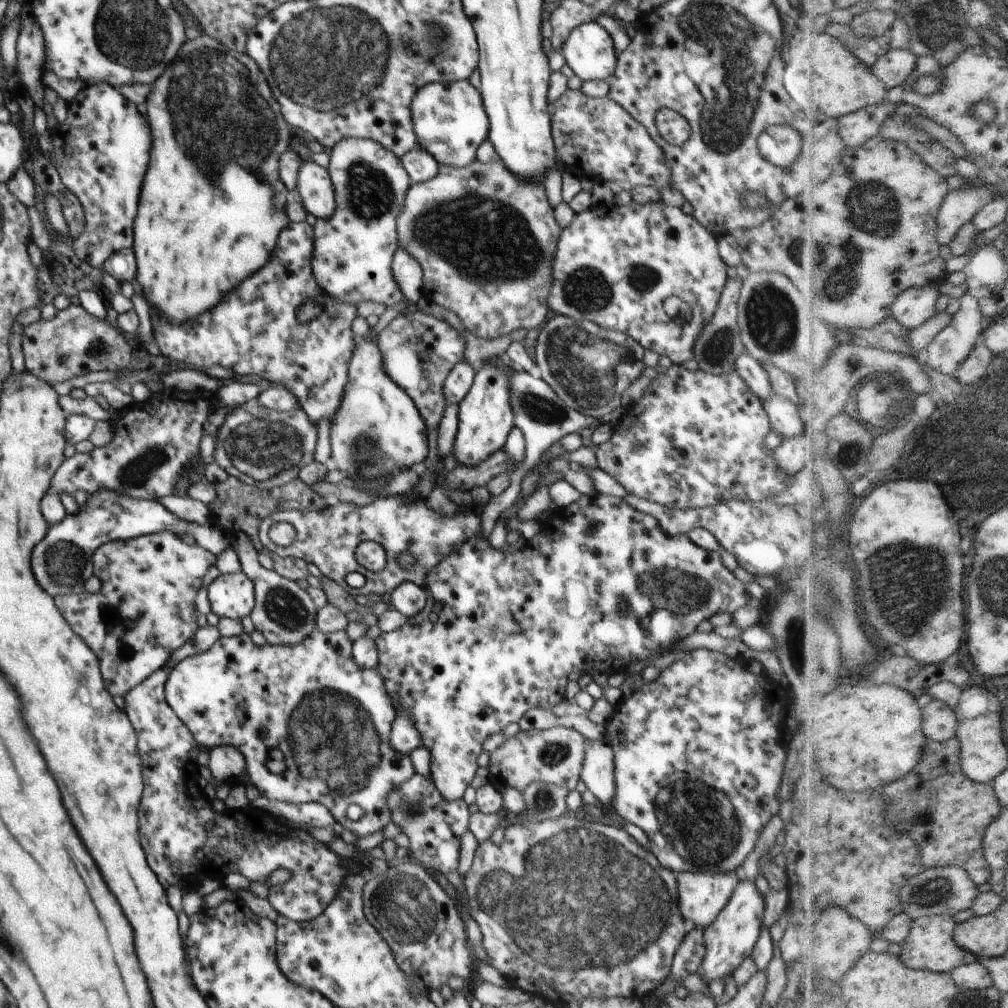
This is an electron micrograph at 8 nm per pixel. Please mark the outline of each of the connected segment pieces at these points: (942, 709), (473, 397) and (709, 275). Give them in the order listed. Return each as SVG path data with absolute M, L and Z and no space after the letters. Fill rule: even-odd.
M933 700L925 709L925 733L932 741L945 743L957 737L959 716L949 704Z
M500 356L486 360L475 373L470 390L459 402L457 433L452 449L458 464L475 467L504 448L506 437L515 426L511 407L511 389L509 388L510 369L514 368L506 364L506 360L502 360Z
M633 200L631 204L627 205L613 204L611 206L591 207L584 212L575 214L571 224L561 229L555 261L553 262L553 283L547 300L549 307L557 314L564 314L568 318L592 320L600 328L625 332L646 350L653 350L659 355L668 356L673 364L682 365L686 360L694 358L694 345L699 334L703 331L704 325L712 320L727 281L727 264L719 255L717 239L693 216L685 214L680 207L667 206L663 201L643 205Z

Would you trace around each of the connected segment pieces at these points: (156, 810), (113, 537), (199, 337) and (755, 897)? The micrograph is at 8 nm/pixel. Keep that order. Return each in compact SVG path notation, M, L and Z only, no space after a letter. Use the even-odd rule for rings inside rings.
M217 626L200 627L194 636L180 648L177 648L168 662L154 671L146 680L129 690L125 698L125 713L137 734L137 749L141 756L141 773L143 776L143 793L139 804L138 820L140 820L140 842L146 852L146 860L150 868L156 872L160 884L165 889L170 886L186 886L195 888L206 878L216 878L221 883L230 872L238 872L246 876L250 882L266 882L270 874L278 868L290 870L290 880L283 884L272 885L268 888L268 896L272 908L280 915L296 922L309 921L316 918L333 901L338 894L341 884L348 875L358 875L366 867L361 862L355 862L350 867L343 866L343 857L334 853L326 843L314 839L304 828L291 828L270 812L256 808L239 811L224 810L218 813L211 804L211 798L206 790L198 785L199 766L196 763L202 751L188 727L180 720L174 709L166 702L165 684L170 671L186 657L208 650L221 637ZM212 822L208 830L206 824Z
M96 491L88 496L87 501L74 514L67 514L61 523L50 526L46 536L34 546L32 552L34 576L50 596L62 595L64 592L68 594L83 592L83 583L94 576L93 554L99 546L110 541L128 540L158 531L172 531L180 536L186 533L192 534L202 548L216 556L230 547L220 528L214 526L212 522L199 525L181 521L158 501L135 499L114 491Z
M291 221L289 225L279 234L278 242L276 243L275 249L271 254L271 259L258 271L256 274L252 274L250 278L246 278L236 290L232 290L226 298L224 298L224 304L220 304L218 308L214 308L212 312L208 312L208 318L206 314L202 314L200 318L192 319L191 321L185 323L173 323L170 322L167 318L164 318L164 315L160 315L159 311L152 309L150 307L151 322L153 325L153 338L158 343L160 347L161 354L170 358L170 360L178 360L178 362L184 362L188 366L196 366L198 370L206 370L210 367L224 366L224 368L230 368L236 374L240 376L261 376L266 378L273 385L279 385L288 389L301 404L301 408L308 418L318 425L318 421L321 418L329 418L330 421L333 421L333 416L338 412L339 406L341 405L341 400L345 391L346 383L349 381L349 364L351 363L351 358L354 352L354 349L357 347L357 344L354 342L355 334L352 332L352 320L356 318L356 307L357 305L343 303L342 301L336 301L333 298L330 298L321 288L320 285L316 282L313 270L311 269L311 258L314 250L314 233L313 227L308 225L306 221L298 222ZM304 301L322 301L323 310L321 313L309 323L301 323L297 318L298 307Z
M741 876L734 888L728 904L718 913L715 921L704 929L704 944L706 955L699 969L704 980L712 981L717 978L732 976L732 973L745 958L750 957L760 934L765 916L765 900L758 891L754 881Z

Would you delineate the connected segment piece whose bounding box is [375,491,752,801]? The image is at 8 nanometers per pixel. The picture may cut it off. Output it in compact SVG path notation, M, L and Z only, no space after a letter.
M596 491L588 496L581 495L576 502L559 507L557 512L559 515L553 522L542 520L540 522L541 531L515 553L503 553L503 549L493 548L488 543L488 538L485 539L482 536L481 530L467 538L463 545L456 547L449 555L440 559L440 562L436 563L435 567L432 567L425 576L423 588L433 596L435 601L443 605L438 622L434 624L434 622L425 620L419 625L406 624L398 630L389 633L382 632L375 639L379 654L376 670L383 676L395 710L404 709L413 718L417 730L420 731L423 745L430 749L431 773L429 778L444 800L462 799L466 788L474 780L474 774L479 767L478 756L483 751L482 744L488 736L502 732L512 722L518 723L530 708L552 709L565 698L564 691L570 672L583 672L592 676L596 673L608 676L616 672L625 674L628 665L633 661L660 658L669 652L677 641L696 632L696 627L702 620L709 619L714 614L721 612L733 614L745 604L752 603L748 594L745 593L745 584L724 566L719 553L695 545L686 534L676 536L666 534L653 516L636 510L621 497L613 497Z

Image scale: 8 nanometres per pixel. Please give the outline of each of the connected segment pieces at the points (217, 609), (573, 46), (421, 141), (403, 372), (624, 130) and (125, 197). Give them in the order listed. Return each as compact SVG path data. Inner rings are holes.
M246 573L221 574L207 587L211 611L219 618L242 619L255 605L255 590Z
M599 22L575 28L562 48L566 64L582 81L606 81L617 67L613 38Z
M452 81L451 83L433 82L425 84L416 91L409 106L412 124L418 146L428 151L440 165L467 167L477 160L478 147L485 141L489 131L489 118L486 114L480 91L469 81Z
M414 311L392 319L377 336L377 345L387 375L408 393L430 432L439 425L445 411L443 382L452 368L464 360L462 334L444 320Z
M566 89L564 94L557 98L551 107L551 127L554 132L555 151L558 160L566 160L566 142L576 142L578 148L578 160L586 174L594 174L594 178L602 182L614 182L620 184L620 190L631 191L637 186L668 188L671 186L671 166L666 158L662 147L652 140L645 126L642 126L635 118L632 118L619 104L616 104L610 97L587 97L581 90Z
M108 83L85 84L76 97L68 103L64 128L60 128L60 148L64 156L64 166L70 156L80 160L80 168L57 170L64 186L80 200L85 213L86 225L78 240L71 240L76 256L93 267L102 267L109 256L133 246L133 224L144 174L150 160L153 138L150 136L149 122L136 109L136 104L126 99L114 86Z

